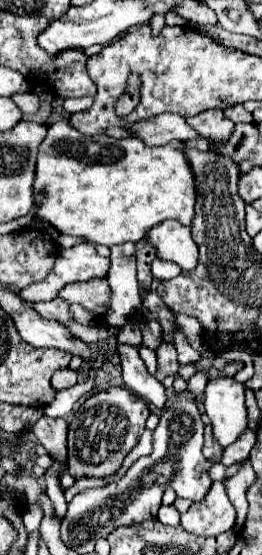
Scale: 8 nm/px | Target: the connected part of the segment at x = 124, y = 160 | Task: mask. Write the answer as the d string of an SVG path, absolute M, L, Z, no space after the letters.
M64 119L48 125L48 135L38 147L36 177L32 189L34 195L42 195L42 201L34 205L36 217L48 221L62 235L82 237L88 243L106 247L122 245L128 241L144 241L154 225L168 219L190 225L196 203L196 189L192 185L192 173L188 173L188 161L184 161L184 153L180 153L180 149L176 149L172 143L164 147L150 147L144 145L144 141L136 141L132 137L86 137Z

